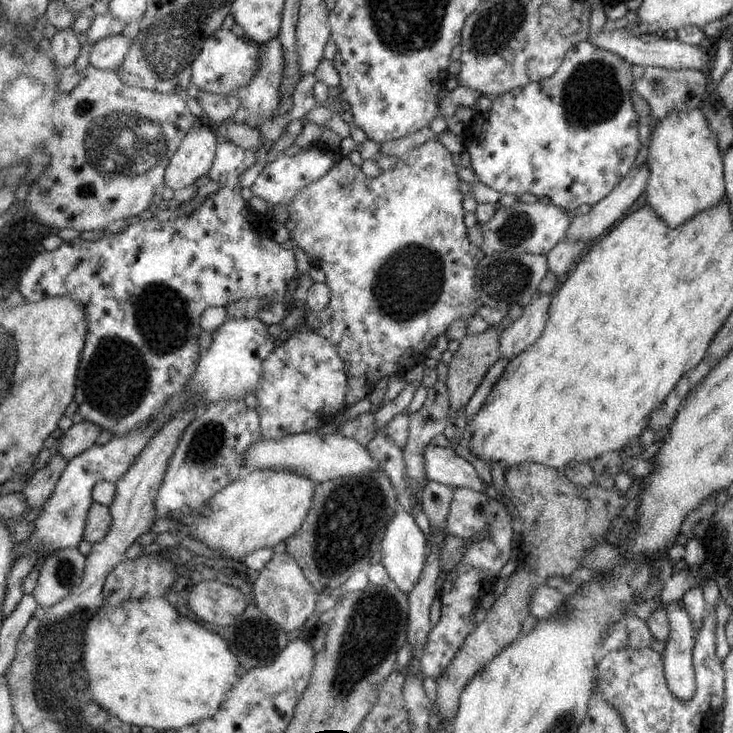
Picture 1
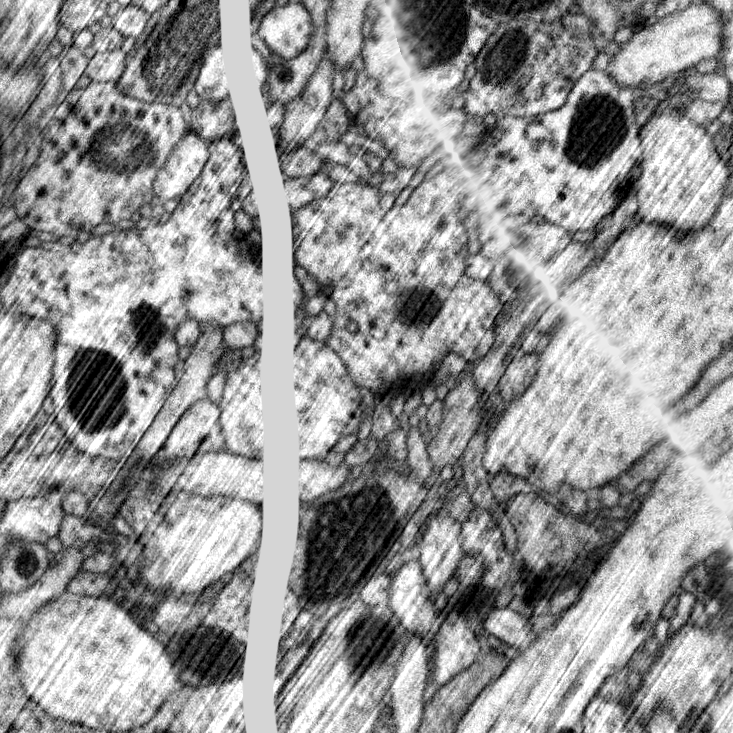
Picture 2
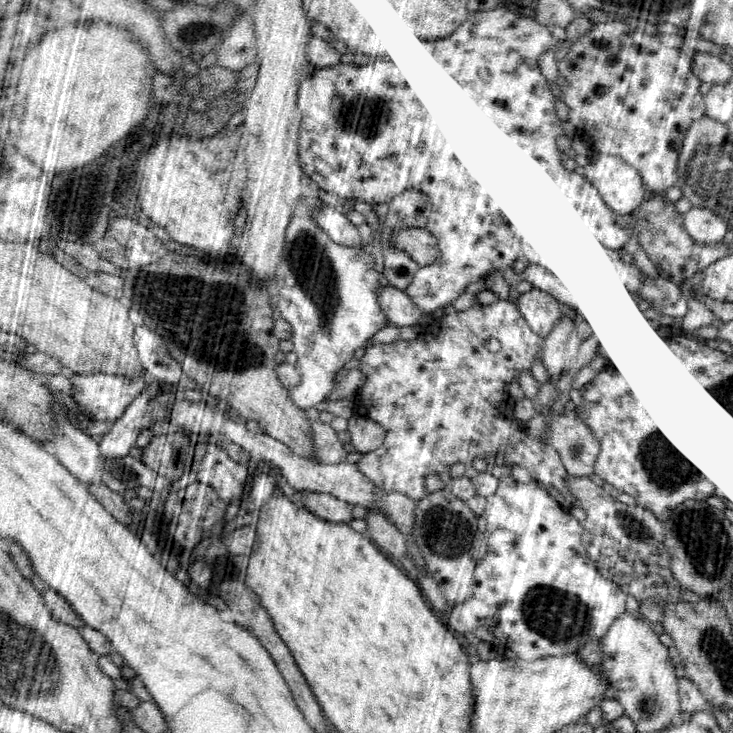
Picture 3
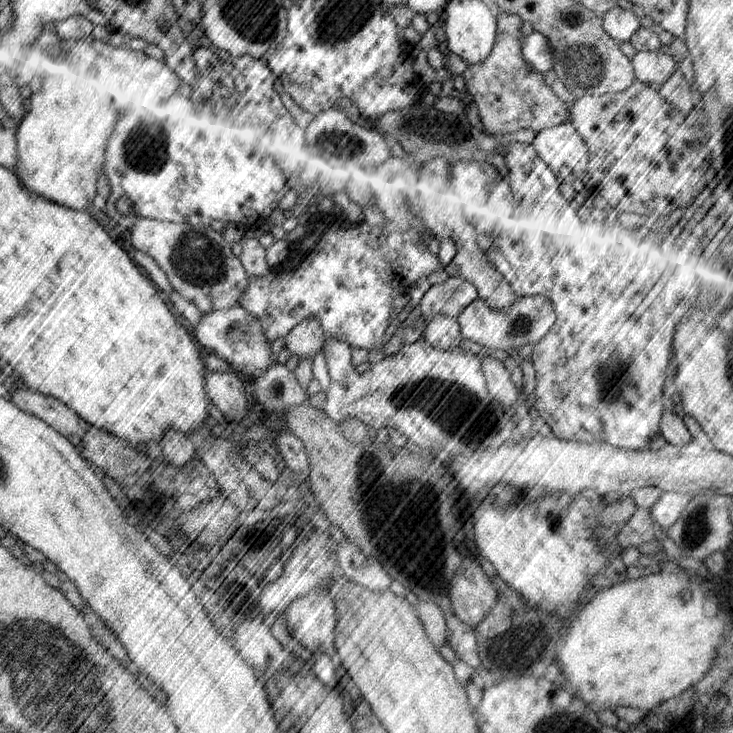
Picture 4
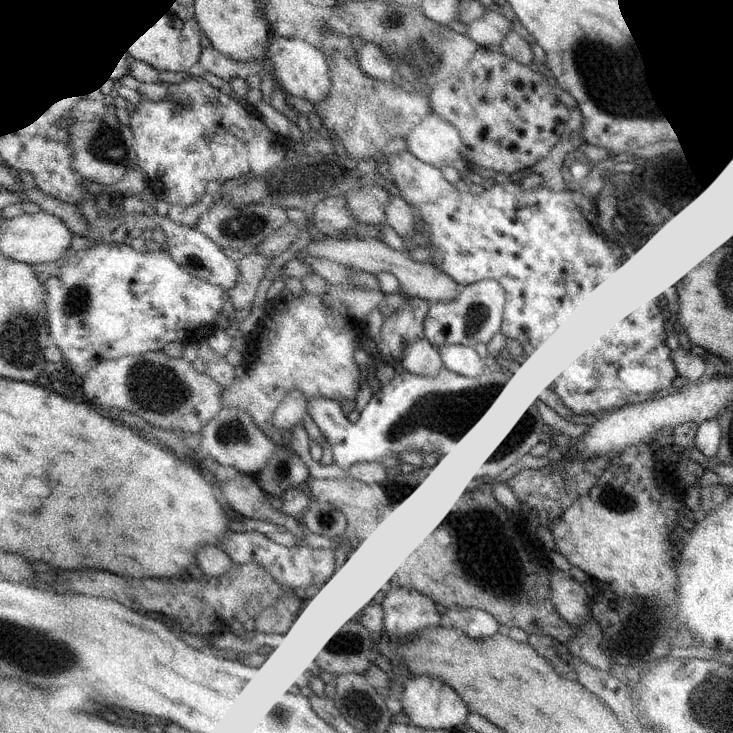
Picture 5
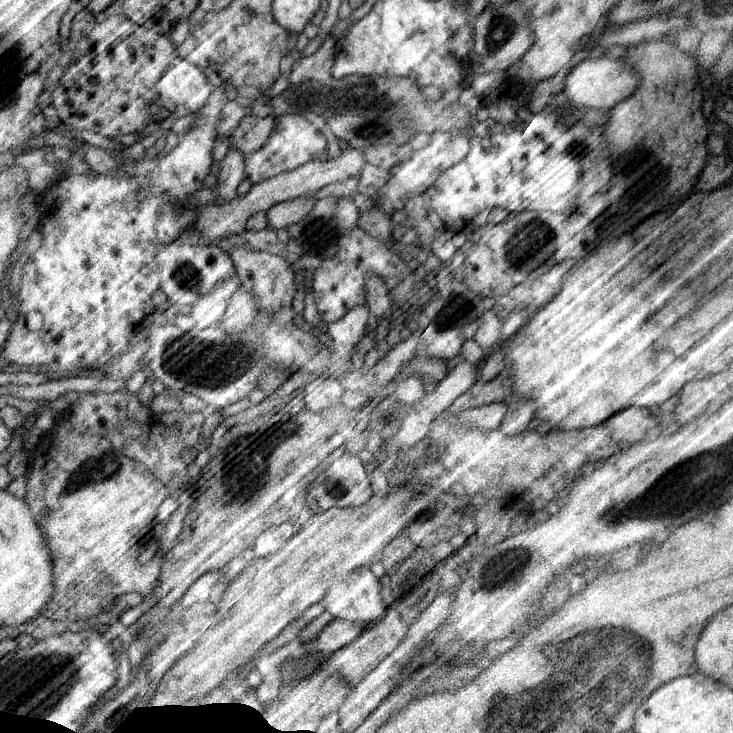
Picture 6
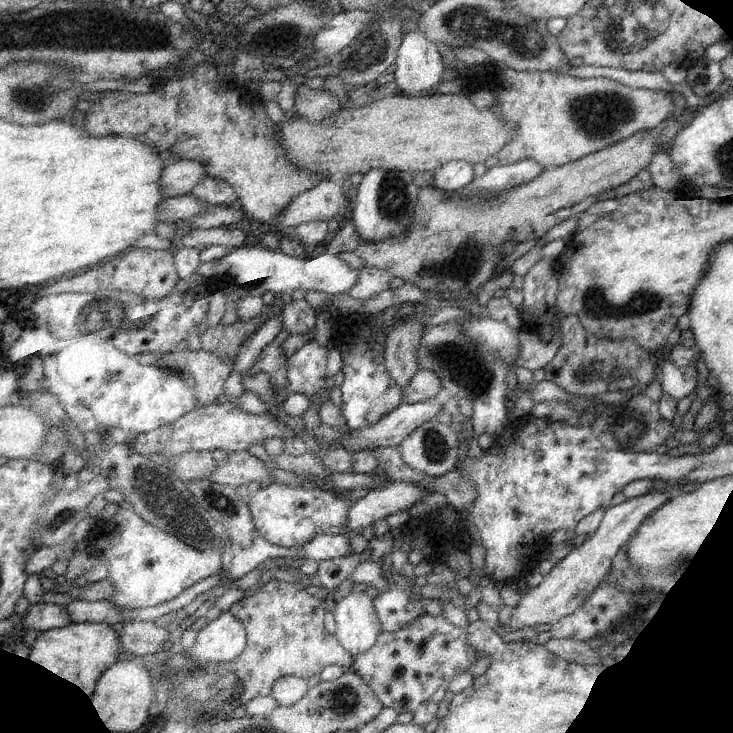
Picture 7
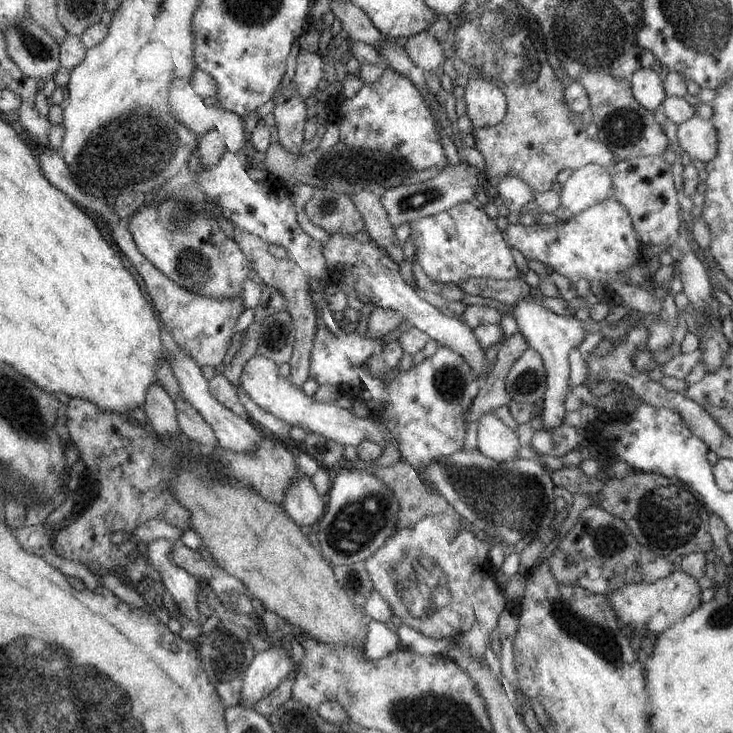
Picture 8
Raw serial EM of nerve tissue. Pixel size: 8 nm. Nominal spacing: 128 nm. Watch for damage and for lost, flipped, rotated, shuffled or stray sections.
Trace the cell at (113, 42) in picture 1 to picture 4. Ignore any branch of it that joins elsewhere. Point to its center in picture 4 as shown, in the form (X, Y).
(651, 68)

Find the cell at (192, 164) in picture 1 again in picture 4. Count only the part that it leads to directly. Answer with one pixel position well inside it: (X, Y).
(561, 149)

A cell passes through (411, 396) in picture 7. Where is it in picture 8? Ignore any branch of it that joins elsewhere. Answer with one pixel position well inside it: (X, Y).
(496, 440)

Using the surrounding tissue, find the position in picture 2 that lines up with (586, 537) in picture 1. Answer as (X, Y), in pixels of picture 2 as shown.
(581, 575)

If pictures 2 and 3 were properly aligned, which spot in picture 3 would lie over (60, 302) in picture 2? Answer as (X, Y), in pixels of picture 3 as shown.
(480, 59)

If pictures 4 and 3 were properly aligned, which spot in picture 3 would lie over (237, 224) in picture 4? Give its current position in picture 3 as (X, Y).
(485, 507)

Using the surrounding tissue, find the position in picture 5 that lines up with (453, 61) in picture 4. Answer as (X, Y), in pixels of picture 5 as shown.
(300, 102)

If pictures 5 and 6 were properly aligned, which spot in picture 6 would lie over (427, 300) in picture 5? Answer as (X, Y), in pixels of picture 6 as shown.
(227, 248)

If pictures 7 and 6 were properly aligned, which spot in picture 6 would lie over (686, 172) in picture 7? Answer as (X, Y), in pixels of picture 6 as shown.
(65, 654)

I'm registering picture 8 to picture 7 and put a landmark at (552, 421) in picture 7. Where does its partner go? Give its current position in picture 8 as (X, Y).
(605, 474)

